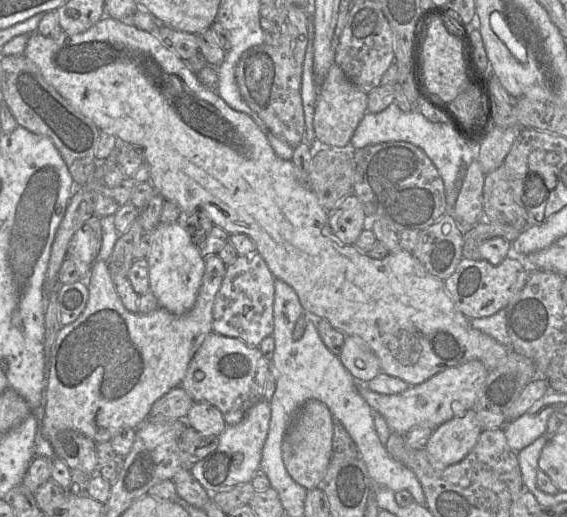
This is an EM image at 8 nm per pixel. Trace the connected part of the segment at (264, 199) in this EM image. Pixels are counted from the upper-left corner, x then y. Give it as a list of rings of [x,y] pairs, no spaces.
[[[105,16],[87,31],[80,34],[69,35],[62,31],[57,37],[46,37],[36,31],[30,34],[23,55],[39,68],[48,84],[53,86],[78,112],[89,118],[100,131],[112,134],[125,143],[134,144],[142,148],[144,161],[150,172],[149,181],[166,201],[176,204],[182,213],[190,213],[196,208],[202,208],[213,224],[224,229],[229,235],[234,233],[248,235],[256,245],[256,252],[265,260],[275,279],[284,281],[295,290],[305,313],[325,319],[331,326],[340,330],[346,336],[360,337],[377,356],[381,372],[400,378],[410,386],[413,386],[425,382],[440,372],[471,360],[481,361],[489,371],[505,362],[510,348],[473,328],[470,323],[471,319],[462,314],[454,305],[453,300],[445,289],[444,281],[429,274],[411,252],[401,249],[397,252],[389,253],[385,258],[374,259],[367,253],[361,252],[353,244],[340,243],[329,225],[328,211],[320,205],[315,193],[306,180],[301,178],[301,174],[292,160],[284,160],[278,157],[268,142],[265,133],[252,118],[243,112],[232,109],[216,91],[205,87],[188,64],[166,48],[156,35]]]

